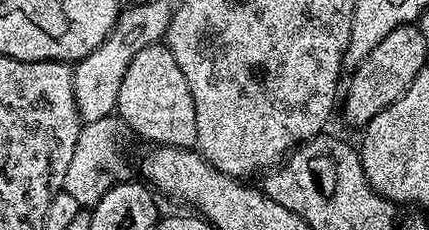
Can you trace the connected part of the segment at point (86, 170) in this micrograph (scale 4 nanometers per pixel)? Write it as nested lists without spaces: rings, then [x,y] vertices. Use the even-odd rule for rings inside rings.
[[[114,115],[82,125],[62,185],[62,191],[77,200],[80,206],[94,207],[109,188],[128,179],[129,168],[119,146],[121,130],[123,131],[122,123]]]

